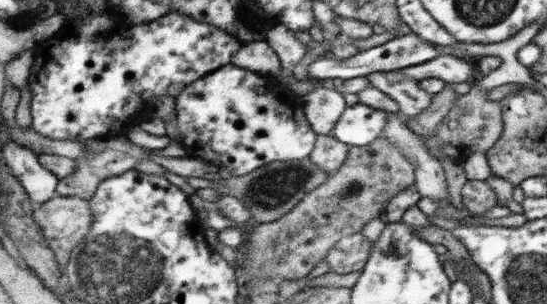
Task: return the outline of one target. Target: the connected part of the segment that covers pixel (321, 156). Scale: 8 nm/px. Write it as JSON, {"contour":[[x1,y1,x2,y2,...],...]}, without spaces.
{"contour":[[330,133,319,135,315,147,310,153,310,160,318,164,329,176,343,165,350,147,351,145,333,137]]}

